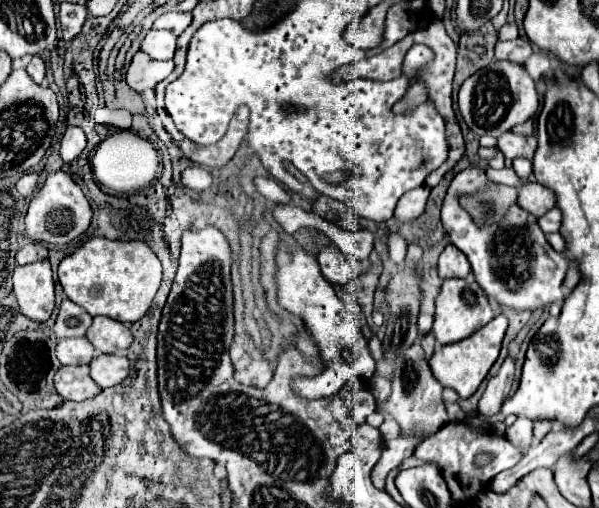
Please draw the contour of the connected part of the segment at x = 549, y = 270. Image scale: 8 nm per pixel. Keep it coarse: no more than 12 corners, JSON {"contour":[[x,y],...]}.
{"contour":[[481,167],[453,177],[441,207],[449,241],[491,301],[535,311],[561,301],[569,259],[515,203],[477,225],[463,195]]}

